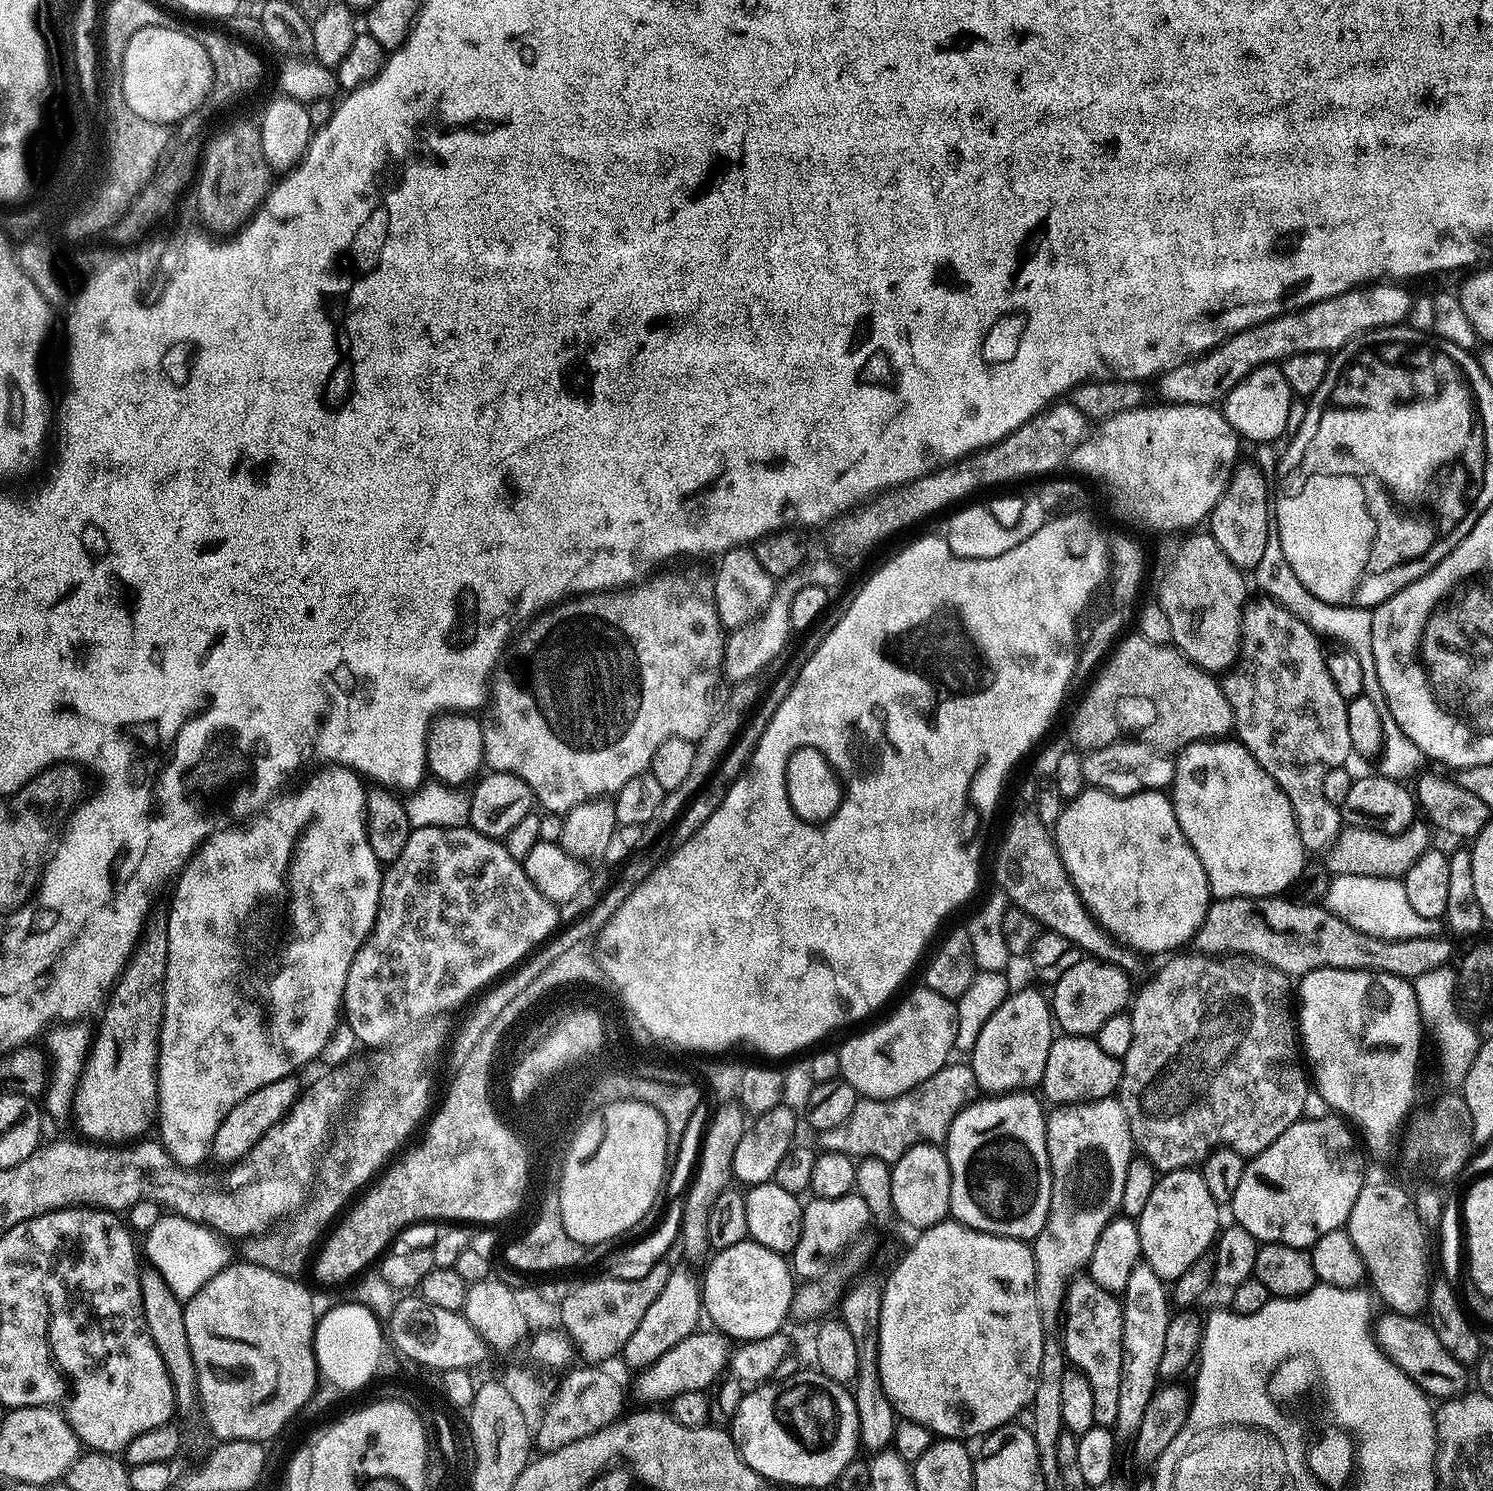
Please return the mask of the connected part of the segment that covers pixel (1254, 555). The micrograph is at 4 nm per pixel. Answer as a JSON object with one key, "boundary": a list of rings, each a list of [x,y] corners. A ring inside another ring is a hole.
{"boundary":[[[1254,466],[1237,467],[1210,517],[1212,537],[1218,546],[1222,546],[1222,554],[1226,554],[1226,558],[1230,558],[1230,562],[1234,562],[1234,566],[1241,570],[1256,569],[1262,559],[1266,537],[1274,530],[1274,520],[1270,515],[1270,488],[1268,492],[1264,480],[1265,475]]]}

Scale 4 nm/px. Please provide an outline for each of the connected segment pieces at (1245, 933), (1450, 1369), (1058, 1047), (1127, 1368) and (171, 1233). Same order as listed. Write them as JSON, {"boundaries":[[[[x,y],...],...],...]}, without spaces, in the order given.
{"boundaries":[[[[1288,898],[1213,899],[1202,926],[1190,941],[1191,947],[1196,947],[1193,949],[1201,956],[1247,958],[1276,968],[1289,978],[1299,978],[1319,968],[1341,968],[1385,972],[1414,982],[1426,970],[1443,968],[1451,961],[1448,959],[1452,956],[1452,944],[1447,935],[1383,940],[1354,930],[1350,922],[1342,922],[1342,918],[1320,904],[1284,899]]],[[[1389,1311],[1384,1315],[1388,1316],[1382,1317],[1381,1320],[1379,1317],[1374,1326],[1377,1343],[1388,1358],[1393,1360],[1425,1394],[1432,1398],[1440,1396],[1441,1401],[1446,1401],[1452,1399],[1453,1396],[1462,1396],[1469,1391],[1469,1369],[1462,1362],[1458,1362],[1458,1358],[1454,1358],[1454,1354],[1450,1354],[1450,1350],[1446,1350],[1446,1346],[1442,1346],[1442,1342],[1438,1342],[1438,1334],[1434,1334],[1431,1324],[1416,1316],[1401,1316],[1400,1313],[1394,1311]]],[[[1057,1035],[1050,1046],[1050,1058],[1046,1058],[1043,1099],[1052,1106],[1107,1100],[1119,1089],[1123,1069],[1123,1063],[1117,1057],[1106,1054],[1093,1037]]],[[[1139,1262],[1130,1270],[1130,1278],[1122,1293],[1122,1342],[1124,1343],[1124,1373],[1122,1394],[1118,1394],[1118,1418],[1114,1425],[1117,1437],[1135,1437],[1138,1426],[1142,1426],[1142,1414],[1158,1386],[1158,1361],[1166,1342],[1166,1326],[1172,1321],[1170,1292],[1165,1281],[1154,1274],[1148,1263]]],[[[161,1215],[142,1240],[142,1252],[148,1255],[147,1263],[164,1279],[164,1284],[181,1302],[187,1302],[214,1274],[218,1274],[229,1263],[228,1248],[223,1239],[207,1224],[196,1224],[184,1216]]]]}

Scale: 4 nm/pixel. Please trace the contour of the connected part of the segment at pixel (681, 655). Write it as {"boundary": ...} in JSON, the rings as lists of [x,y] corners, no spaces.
{"boundary":[[[711,575],[708,576],[662,576],[658,580],[653,579],[649,588],[645,586],[627,591],[616,592],[613,594],[589,594],[579,598],[569,598],[537,615],[531,621],[532,625],[525,630],[515,641],[516,653],[512,657],[509,655],[508,668],[501,667],[495,673],[494,679],[490,684],[490,708],[492,704],[492,721],[484,724],[484,764],[494,772],[509,772],[522,780],[532,791],[535,803],[539,805],[544,812],[559,812],[561,814],[568,812],[574,806],[585,804],[589,800],[599,800],[601,798],[611,797],[618,790],[622,790],[622,786],[626,786],[626,782],[630,782],[630,778],[634,778],[638,774],[649,771],[652,767],[652,759],[654,758],[654,750],[658,750],[658,746],[662,746],[662,742],[666,742],[666,738],[686,738],[690,741],[697,741],[702,734],[706,734],[706,730],[710,730],[710,722],[718,711],[718,700],[716,704],[716,679],[719,681],[722,676],[722,665],[724,662],[724,641],[725,635],[722,633],[722,625],[717,616],[716,595],[714,594],[714,580]]]}

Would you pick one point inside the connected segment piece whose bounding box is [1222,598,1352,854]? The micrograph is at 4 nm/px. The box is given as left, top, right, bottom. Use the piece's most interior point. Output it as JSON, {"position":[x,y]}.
{"position":[1286,710]}

